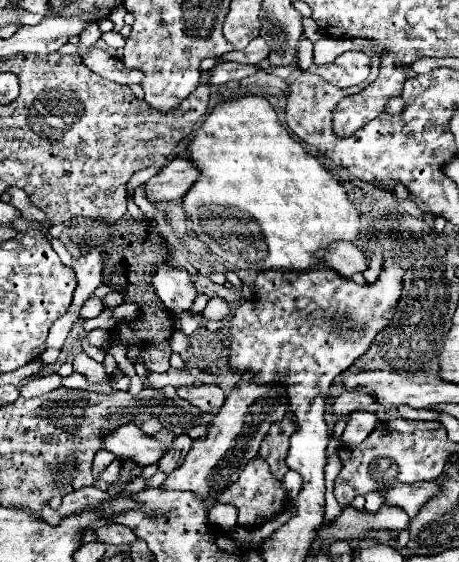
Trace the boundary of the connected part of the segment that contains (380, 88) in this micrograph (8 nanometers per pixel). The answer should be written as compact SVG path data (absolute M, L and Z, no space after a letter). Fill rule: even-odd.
M382 66L378 78L362 92L348 96L348 112L334 112L334 132L338 136L350 136L356 128L374 120L384 112L390 98L402 94L406 72L398 66Z

